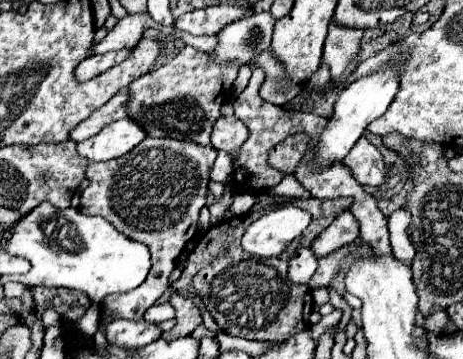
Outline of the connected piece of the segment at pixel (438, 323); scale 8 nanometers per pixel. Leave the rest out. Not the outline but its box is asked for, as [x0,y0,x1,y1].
[423,311,447,334]

